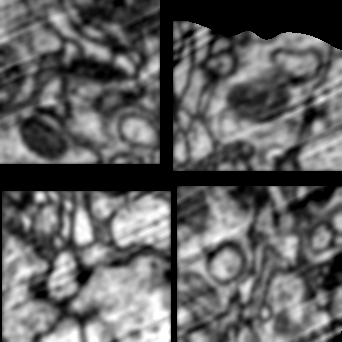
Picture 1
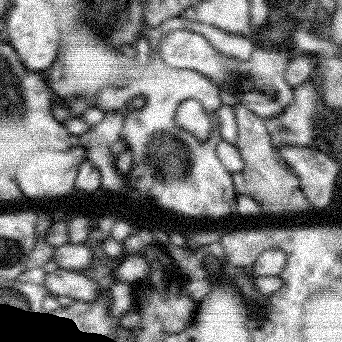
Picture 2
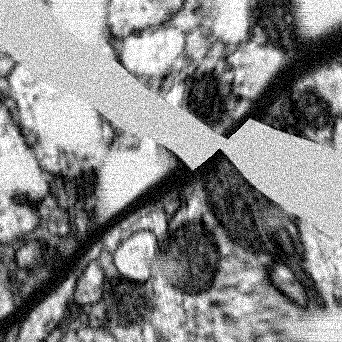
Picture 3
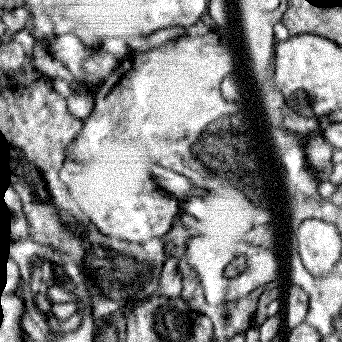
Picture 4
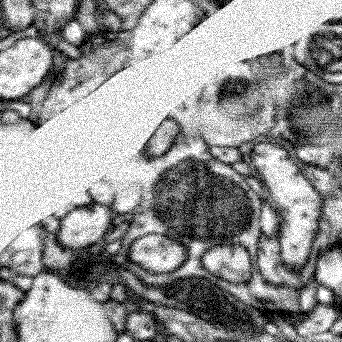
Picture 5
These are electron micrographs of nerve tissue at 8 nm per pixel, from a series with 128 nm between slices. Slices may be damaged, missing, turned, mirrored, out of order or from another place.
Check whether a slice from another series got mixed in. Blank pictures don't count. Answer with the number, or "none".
3

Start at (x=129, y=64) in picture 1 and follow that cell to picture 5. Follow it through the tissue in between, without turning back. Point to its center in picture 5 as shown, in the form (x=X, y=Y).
(x=269, y=222)

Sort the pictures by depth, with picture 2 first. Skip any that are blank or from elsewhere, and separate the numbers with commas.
2, 5, 4, 1

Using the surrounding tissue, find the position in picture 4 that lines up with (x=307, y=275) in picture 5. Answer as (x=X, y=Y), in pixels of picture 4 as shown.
(x=267, y=281)

